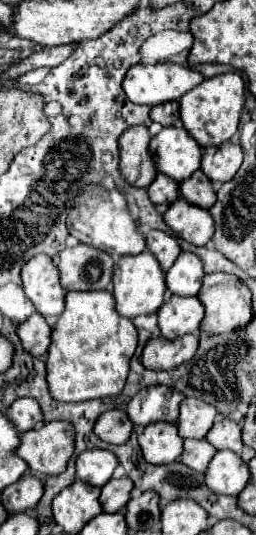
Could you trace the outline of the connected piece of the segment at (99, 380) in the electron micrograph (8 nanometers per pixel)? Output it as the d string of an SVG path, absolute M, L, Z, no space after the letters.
M69 291L65 311L55 329L47 355L47 383L57 401L89 401L121 393L129 361L137 349L137 329L115 309L111 291Z

